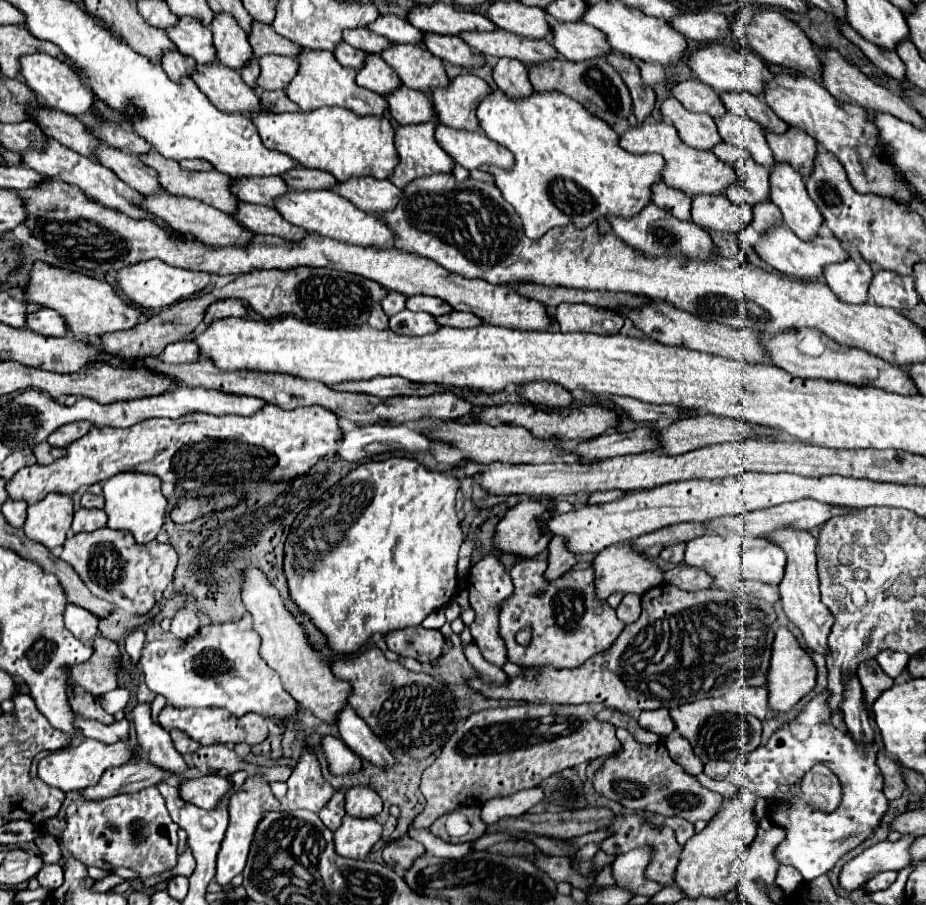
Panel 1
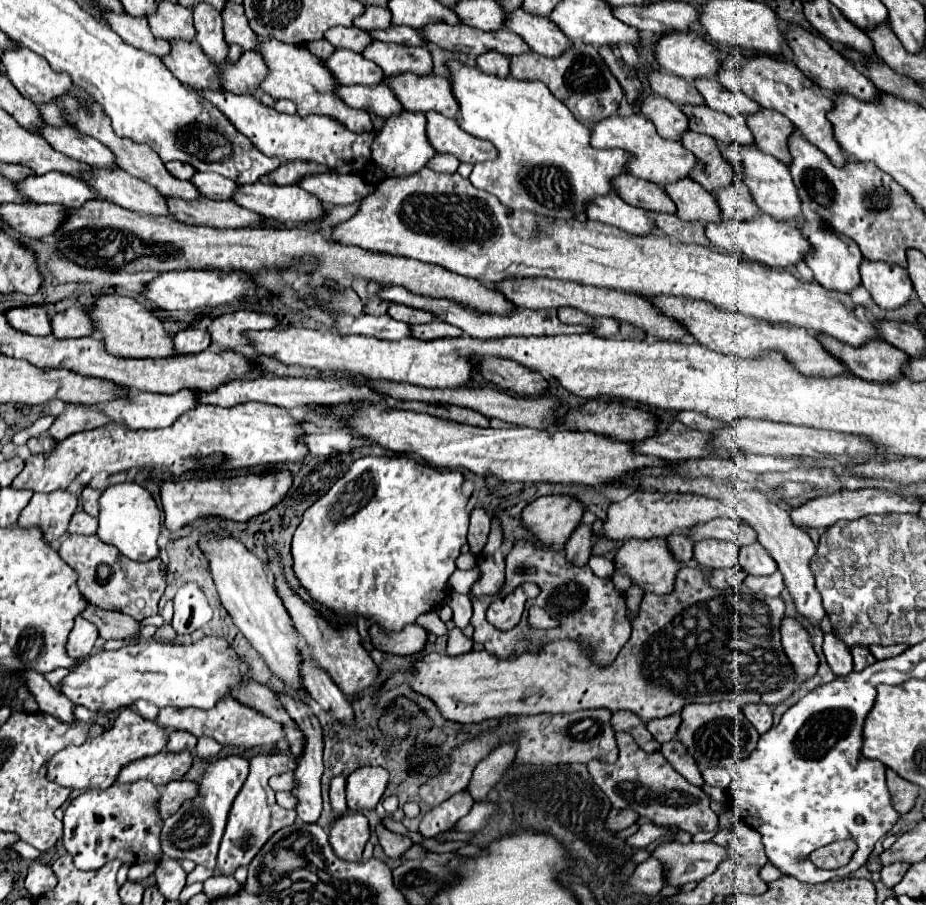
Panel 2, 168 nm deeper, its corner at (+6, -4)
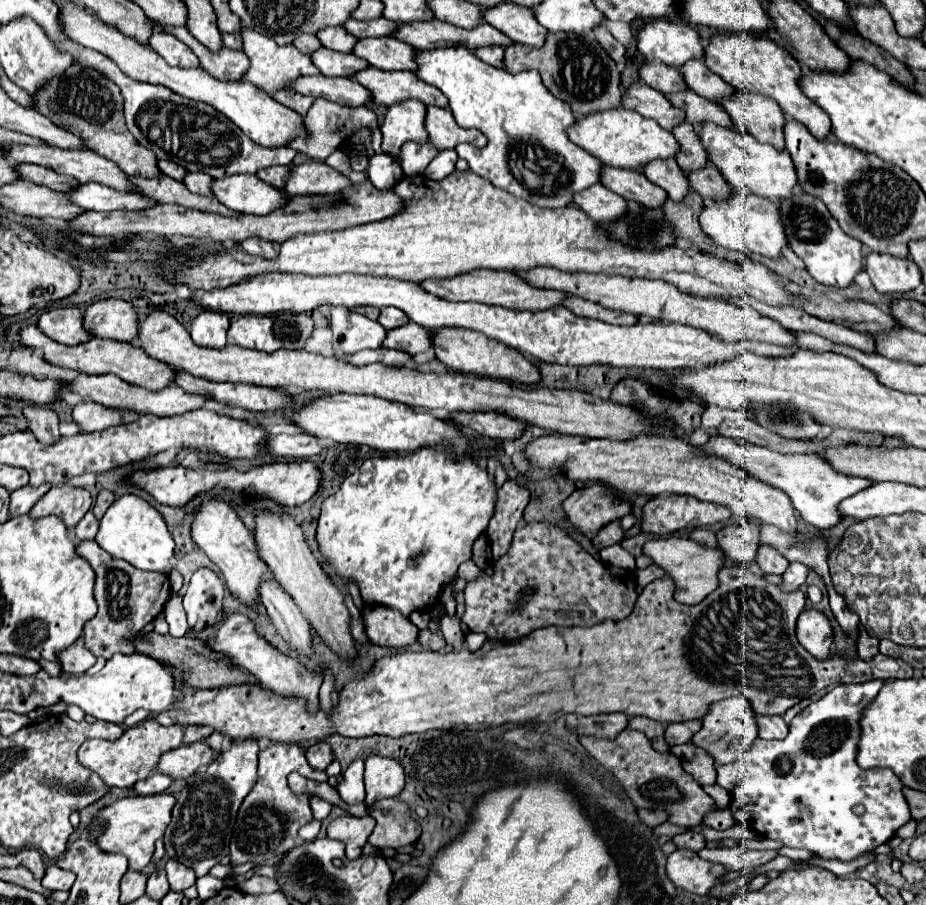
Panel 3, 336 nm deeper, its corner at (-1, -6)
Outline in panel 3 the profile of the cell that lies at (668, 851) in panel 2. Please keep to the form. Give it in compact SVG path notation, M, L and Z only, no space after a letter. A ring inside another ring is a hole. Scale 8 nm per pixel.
M744 846L734 848L704 848L698 852L700 858L724 864L728 870L742 870L742 868L758 868L772 858L778 856L774 850L750 850Z

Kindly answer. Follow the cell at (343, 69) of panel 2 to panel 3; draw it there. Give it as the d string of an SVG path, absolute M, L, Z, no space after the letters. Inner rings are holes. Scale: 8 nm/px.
M318 48L316 52L310 54L310 58L324 76L354 76L356 72L368 66L368 62L360 60L358 56L332 52L328 48Z

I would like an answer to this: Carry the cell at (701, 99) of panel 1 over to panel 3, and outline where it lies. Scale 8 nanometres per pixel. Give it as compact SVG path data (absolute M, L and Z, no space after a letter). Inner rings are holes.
M648 62L640 68L638 74L640 74L642 82L646 82L648 86L656 88L662 94L686 90L686 84L684 84L680 72L672 66L666 66L666 64L660 64L660 62Z

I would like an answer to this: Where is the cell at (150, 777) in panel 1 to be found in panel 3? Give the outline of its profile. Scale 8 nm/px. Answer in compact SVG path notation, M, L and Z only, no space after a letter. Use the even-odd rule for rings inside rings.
M194 742L194 744L182 744L180 748L174 748L166 752L164 758L160 758L158 770L168 772L168 776L176 778L188 778L192 776L200 766L212 762L214 750L206 742Z

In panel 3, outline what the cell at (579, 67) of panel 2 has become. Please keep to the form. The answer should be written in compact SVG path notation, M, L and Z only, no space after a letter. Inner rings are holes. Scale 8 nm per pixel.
M550 32L546 36L544 46L530 48L524 44L512 44L506 48L504 54L504 70L510 74L518 74L524 70L538 70L542 76L544 86L558 96L560 100L568 102L574 116L584 116L598 110L610 110L620 106L620 72L616 62L596 44L592 32L574 34L574 32Z

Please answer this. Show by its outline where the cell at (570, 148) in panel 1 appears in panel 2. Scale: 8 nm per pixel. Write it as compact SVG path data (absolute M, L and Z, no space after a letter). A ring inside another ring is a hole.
M449 62L453 94L459 102L459 126L471 136L493 142L499 150L497 162L481 162L473 166L469 176L475 188L495 194L501 204L511 210L525 210L551 220L571 220L587 210L587 204L597 196L615 194L613 178L627 172L631 154L625 150L597 150L589 144L591 132L587 126L577 122L569 108L557 100L543 82L527 82L515 78L497 78L481 72L479 68L469 68L459 62Z

